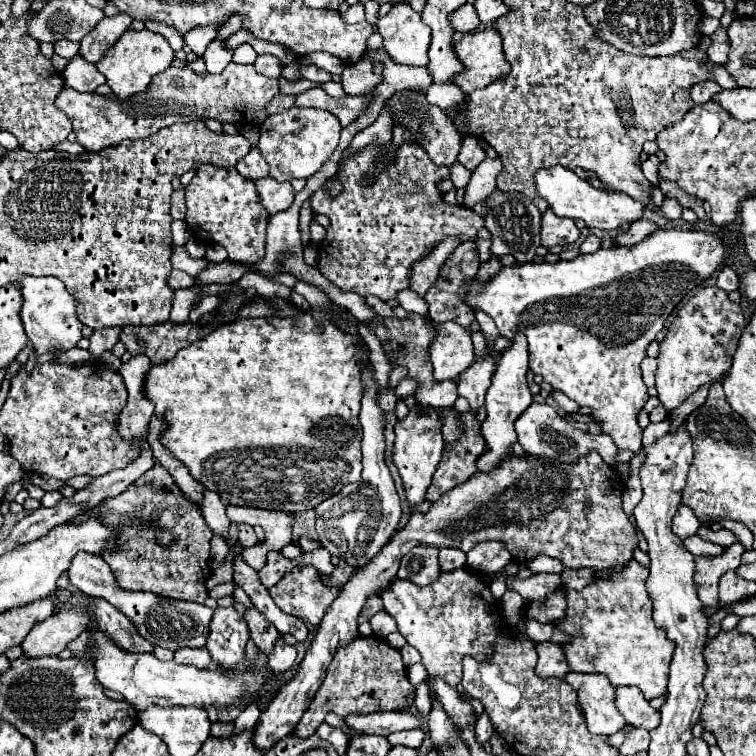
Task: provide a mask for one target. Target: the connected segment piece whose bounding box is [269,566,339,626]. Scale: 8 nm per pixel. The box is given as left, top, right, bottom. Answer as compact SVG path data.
M313 566L295 568L269 588L269 592L285 614L307 620L313 626L321 624L325 610L339 596L339 588L323 586L319 572Z

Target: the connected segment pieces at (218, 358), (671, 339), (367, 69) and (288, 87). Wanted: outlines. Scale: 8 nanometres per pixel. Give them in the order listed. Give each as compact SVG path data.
M301 312L295 318L237 318L231 324L217 326L203 340L193 342L191 346L177 352L177 356L165 364L155 364L149 370L145 380L145 396L155 404L155 416L167 422L167 432L161 442L171 454L181 460L193 478L197 478L207 490L217 492L225 504L235 506L251 506L265 510L281 510L281 512L303 512L313 510L317 504L327 500L333 494L339 494L343 486L351 482L359 482L361 478L361 426L359 426L359 410L363 398L363 380L361 380L361 364L367 364L367 352L357 350L359 340L353 334L339 330L335 324L321 320L317 322L309 312Z
M717 286L701 288L693 296L693 300L689 300L677 310L677 316L671 316L669 332L659 348L659 368L655 376L657 398L667 412L681 406L681 402L685 402L693 392L697 392L699 386L715 382L719 376L729 372L743 328L745 318L739 304L733 304L727 298L727 292L719 290Z
M361 58L361 62L347 64L341 78L343 90L347 94L369 94L369 90L375 90L375 86L383 80L381 76L373 74L369 58Z
M279 78L279 84L281 84L281 92L283 92L283 94L301 94L301 92L305 92L305 90L321 86L321 83L309 82L309 80L287 82L285 78Z

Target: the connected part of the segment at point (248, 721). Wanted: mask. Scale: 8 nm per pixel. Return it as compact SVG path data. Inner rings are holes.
M255 703L248 704L235 720L235 729L232 735L237 735L247 728L255 726L260 716L260 710Z

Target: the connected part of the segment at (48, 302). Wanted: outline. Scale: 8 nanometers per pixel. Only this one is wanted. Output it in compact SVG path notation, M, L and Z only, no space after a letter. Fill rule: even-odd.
M21 276L21 294L23 294L23 308L21 308L21 318L25 332L33 344L33 352L37 356L43 356L47 352L67 352L77 346L81 340L81 328L83 324L77 318L77 300L67 292L61 280L53 276Z

